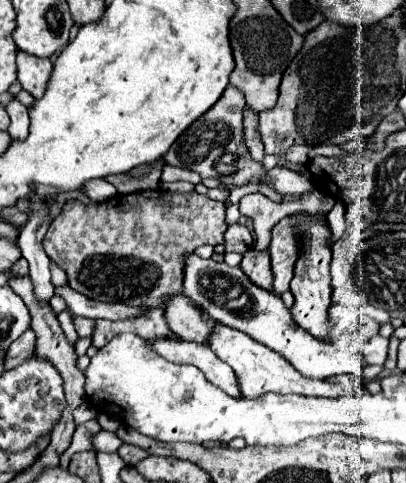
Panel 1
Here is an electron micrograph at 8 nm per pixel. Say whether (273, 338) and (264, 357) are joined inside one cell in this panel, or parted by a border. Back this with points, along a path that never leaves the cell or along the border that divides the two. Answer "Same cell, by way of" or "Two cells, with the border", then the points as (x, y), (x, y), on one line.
Two cells, with the border (217, 324), (223, 324), (224, 326), (244, 332), (250, 338), (271, 348), (274, 352), (279, 352), (304, 376), (325, 380)

